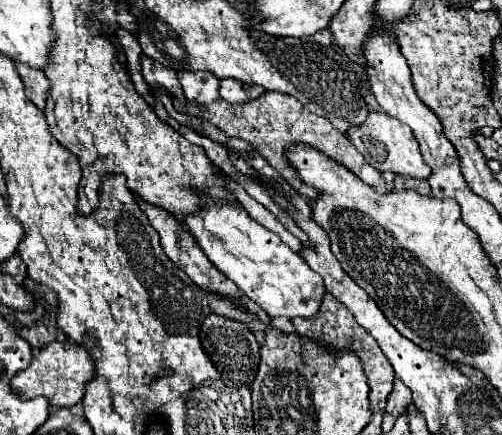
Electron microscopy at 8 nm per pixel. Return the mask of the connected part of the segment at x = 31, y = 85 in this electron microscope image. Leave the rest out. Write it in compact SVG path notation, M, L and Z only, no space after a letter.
M16 62L16 68L18 68L18 74L24 82L24 92L26 96L40 108L44 110L44 104L46 104L46 92L48 92L48 80L46 76L42 76L42 70L38 68L32 68L32 66L26 66L22 62Z

